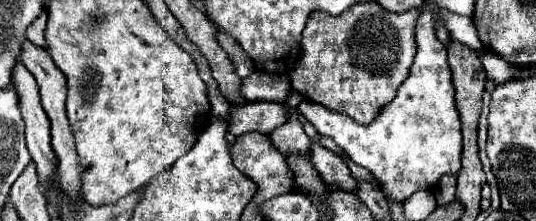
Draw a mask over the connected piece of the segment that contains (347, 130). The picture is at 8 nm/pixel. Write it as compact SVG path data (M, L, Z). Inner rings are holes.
M429 30L427 34L417 32L415 42L417 42L417 54L415 54L415 62L411 66L409 78L401 84L395 100L389 106L385 106L369 126L361 126L353 122L351 118L345 118L345 114L325 110L323 106L315 106L309 102L299 104L299 112L315 126L315 130L319 134L331 136L337 142L337 146L341 146L343 152L355 164L371 172L371 176L379 184L385 198L389 202L399 202L399 204L417 190L435 188L441 176L445 174L457 176L457 172L461 170L461 150L463 150L461 148L461 122L459 122L459 112L455 106L455 88L451 82L451 68L447 64L447 50L437 40L433 30Z

